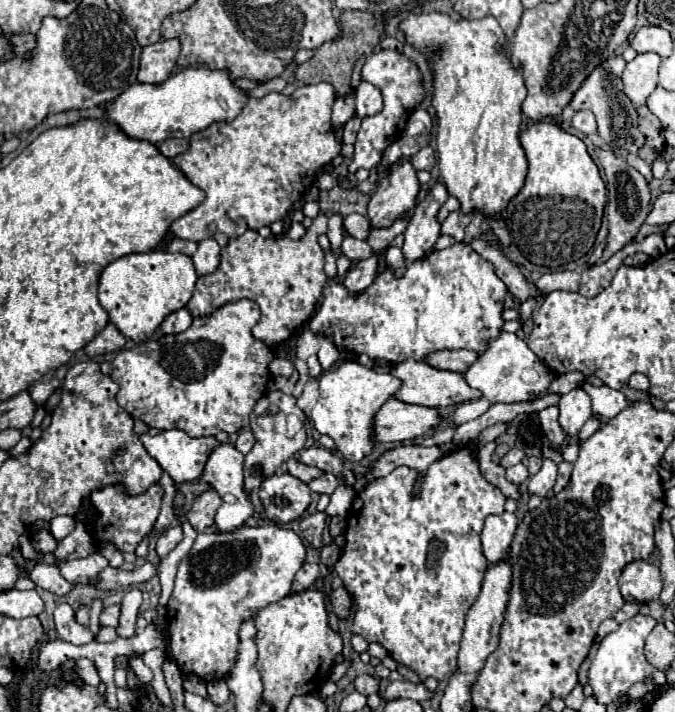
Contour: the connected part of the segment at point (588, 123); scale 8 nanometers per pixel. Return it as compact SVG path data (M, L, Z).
M580 110L574 114L572 118L572 126L584 134L594 134L596 132L596 120L594 120L594 114L590 110Z

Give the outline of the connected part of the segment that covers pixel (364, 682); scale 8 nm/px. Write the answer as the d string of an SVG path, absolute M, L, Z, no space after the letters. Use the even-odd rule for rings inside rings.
M370 674L358 676L358 678L354 680L354 684L356 684L356 690L358 690L360 694L364 694L364 696L370 696L370 694L378 692L378 680L376 680L374 676L370 676Z

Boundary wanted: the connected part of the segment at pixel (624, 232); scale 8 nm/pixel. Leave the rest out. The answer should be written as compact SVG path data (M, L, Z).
M596 148L596 154L604 166L604 172L606 172L606 182L608 182L608 208L606 208L606 218L610 222L610 228L608 228L608 238L606 238L606 248L604 248L604 254L600 258L600 262L606 262L612 254L616 254L618 250L622 250L626 244L630 244L640 226L644 224L646 216L650 214L652 210L652 194L650 194L650 188L648 188L648 182L646 178L632 166L628 166L626 160L622 160L620 156L616 156L612 150L602 150L602 148Z

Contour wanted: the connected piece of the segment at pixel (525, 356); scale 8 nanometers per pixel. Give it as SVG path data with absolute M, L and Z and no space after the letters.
M500 334L494 340L486 340L486 346L488 348L482 354L478 354L476 362L464 372L464 380L468 382L468 386L478 388L482 392L482 400L478 400L474 404L474 414L470 418L452 418L452 422L456 426L482 416L496 402L510 404L510 402L532 400L532 398L536 398L536 394L546 390L554 378L552 372L548 372L548 368L544 368L544 364L538 360L538 356L516 334Z

